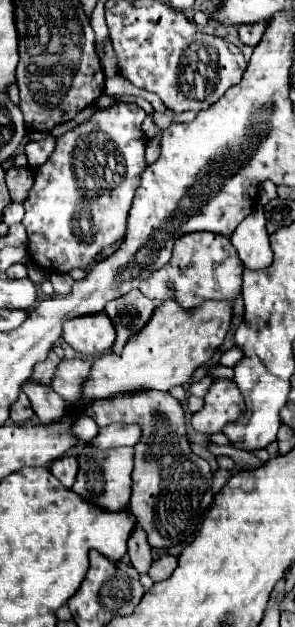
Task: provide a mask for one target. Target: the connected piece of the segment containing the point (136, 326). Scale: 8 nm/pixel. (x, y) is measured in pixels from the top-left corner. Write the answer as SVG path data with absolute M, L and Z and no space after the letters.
M137 288L127 292L121 298L107 302L105 312L113 320L113 326L117 330L117 340L111 350L123 350L129 336L135 334L137 330L141 330L141 326L145 326L145 322L149 322L153 308L155 308L153 300L145 298L141 294L141 290L137 290Z

